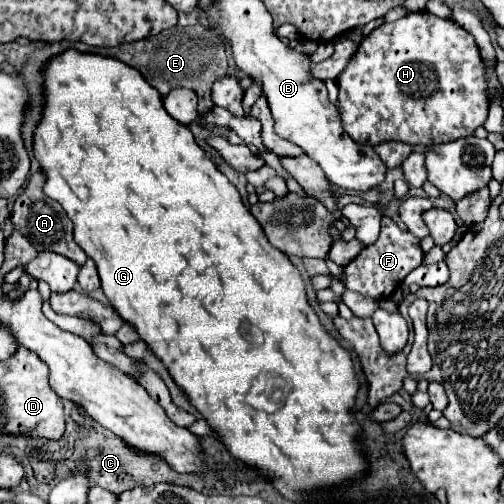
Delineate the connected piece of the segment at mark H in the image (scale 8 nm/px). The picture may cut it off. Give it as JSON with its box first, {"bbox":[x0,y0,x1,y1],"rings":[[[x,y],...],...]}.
{"bbox":[338,12,488,144],"rings":[[[414,12],[396,22],[384,22],[358,46],[350,64],[338,76],[338,106],[344,130],[362,144],[398,140],[406,144],[432,144],[472,136],[488,118],[488,82],[480,48],[470,32],[454,20],[442,20],[430,12]]]}

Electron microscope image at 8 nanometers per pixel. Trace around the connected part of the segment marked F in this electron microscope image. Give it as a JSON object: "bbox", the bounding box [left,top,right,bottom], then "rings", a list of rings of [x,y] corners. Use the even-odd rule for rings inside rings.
{"bbox":[342,218,422,300],"rings":[[[386,218],[386,224],[382,222],[382,232],[380,238],[366,246],[356,258],[352,258],[342,270],[342,284],[352,290],[358,292],[362,296],[370,296],[374,300],[386,300],[394,294],[394,290],[400,286],[400,282],[422,264],[422,248],[420,248],[420,240],[416,236],[412,236],[410,232],[400,230],[390,218]]]}

